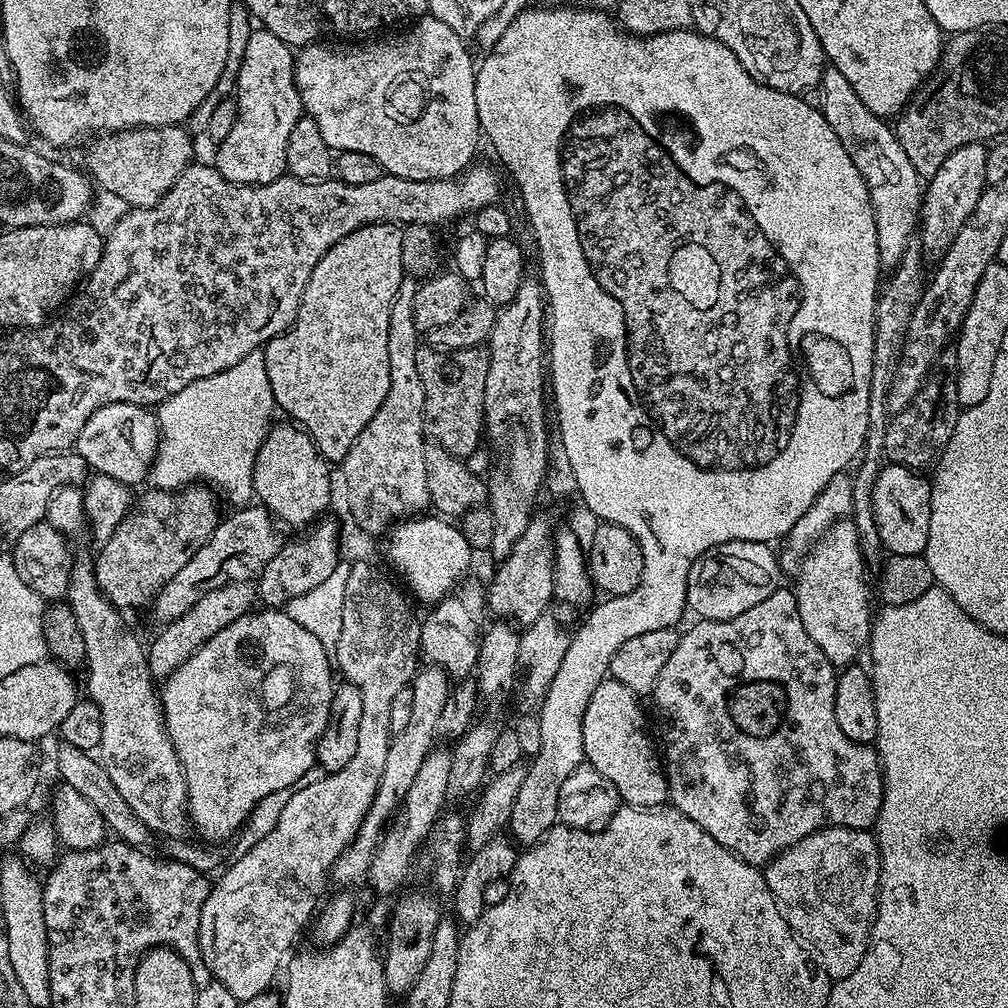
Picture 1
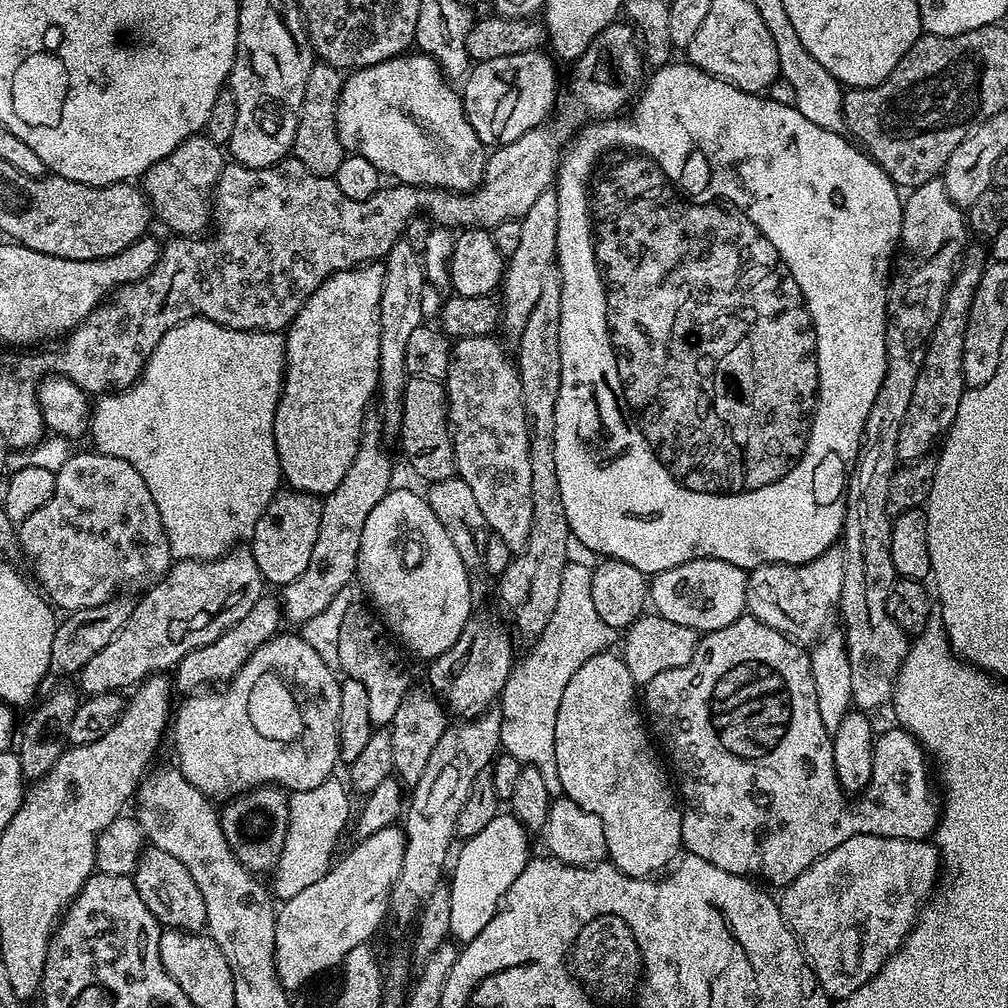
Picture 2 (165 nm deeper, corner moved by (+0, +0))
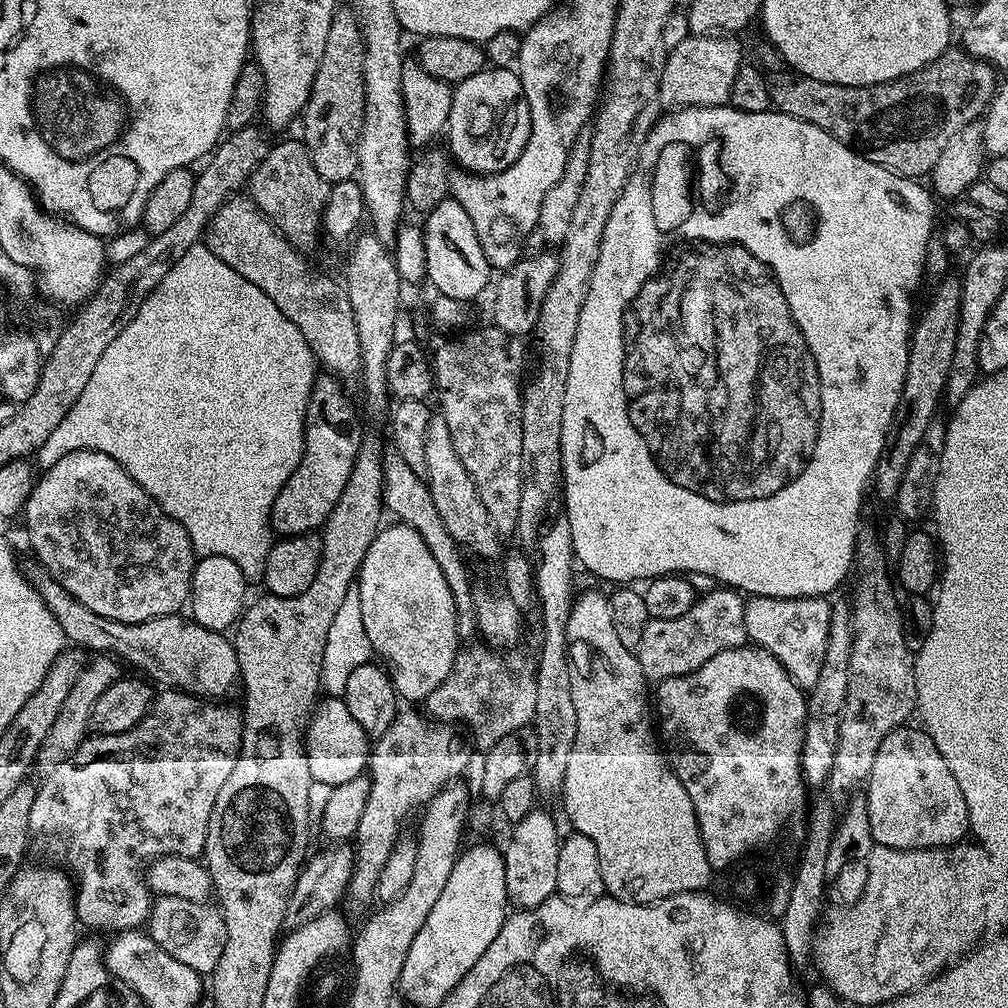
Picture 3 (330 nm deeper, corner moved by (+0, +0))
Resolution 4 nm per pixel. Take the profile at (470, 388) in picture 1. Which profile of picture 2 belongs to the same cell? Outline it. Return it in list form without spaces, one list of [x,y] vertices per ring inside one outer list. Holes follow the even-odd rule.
[[[425,376],[408,377],[404,383],[398,439],[409,466],[424,482],[450,480],[456,476],[452,431],[448,429],[448,392],[441,381],[427,380]]]

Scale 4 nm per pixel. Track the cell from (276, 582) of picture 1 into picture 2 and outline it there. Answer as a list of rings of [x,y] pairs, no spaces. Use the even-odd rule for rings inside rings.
[[[271,594],[261,596],[258,602],[254,602],[254,607],[242,618],[242,622],[234,622],[230,630],[226,630],[210,646],[202,646],[198,650],[190,650],[181,658],[180,663],[174,669],[174,688],[177,693],[192,694],[205,686],[216,686],[221,682],[227,682],[233,676],[242,670],[242,666],[262,646],[267,640],[272,639],[281,631],[282,625],[282,604],[279,599],[276,600]]]

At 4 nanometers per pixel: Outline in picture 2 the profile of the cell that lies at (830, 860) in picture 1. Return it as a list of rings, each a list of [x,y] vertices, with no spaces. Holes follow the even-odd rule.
[[[862,834],[854,838],[846,838],[846,842],[842,842],[842,846],[834,846],[834,850],[830,850],[830,854],[818,858],[818,862],[814,862],[806,870],[802,870],[802,874],[798,874],[798,878],[794,878],[794,882],[790,882],[783,889],[784,897],[781,895],[778,900],[782,918],[787,922],[789,930],[799,940],[800,946],[804,950],[804,957],[808,959],[808,965],[812,967],[812,973],[816,976],[816,981],[829,998],[841,1000],[854,994],[854,990],[866,986],[866,982],[870,982],[870,978],[874,978],[874,974],[878,974],[878,970],[882,970],[884,963],[904,944],[908,931],[916,925],[921,908],[928,903],[937,887],[940,869],[940,851],[936,849],[935,843],[928,840],[903,840],[902,838],[882,838]]]

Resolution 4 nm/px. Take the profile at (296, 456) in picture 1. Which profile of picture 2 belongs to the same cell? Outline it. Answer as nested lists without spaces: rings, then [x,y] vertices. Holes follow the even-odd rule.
[[[281,490],[266,506],[262,518],[254,526],[250,547],[258,570],[262,570],[269,585],[283,586],[294,582],[306,566],[310,566],[310,554],[314,554],[314,542],[318,542],[318,526],[322,526],[323,499],[295,490]]]

